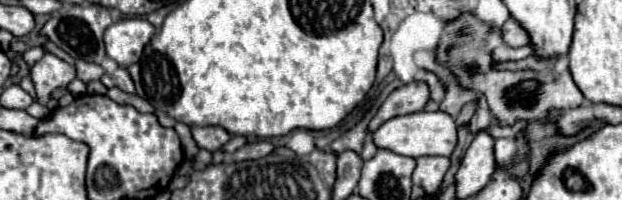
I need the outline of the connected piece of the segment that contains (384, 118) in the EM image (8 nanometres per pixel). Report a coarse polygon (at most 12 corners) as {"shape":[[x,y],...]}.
{"shape":[[410,82],[386,98],[368,124],[372,134],[390,118],[424,110],[426,82]]}

